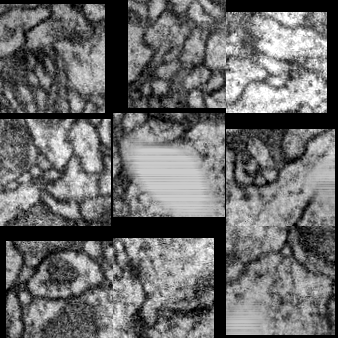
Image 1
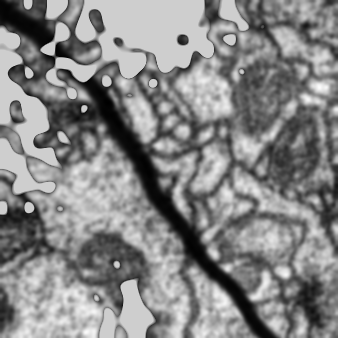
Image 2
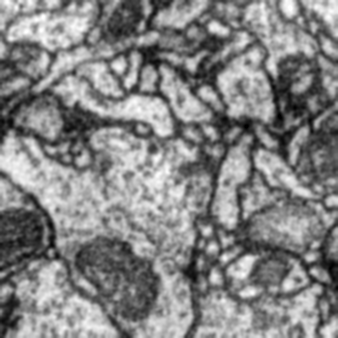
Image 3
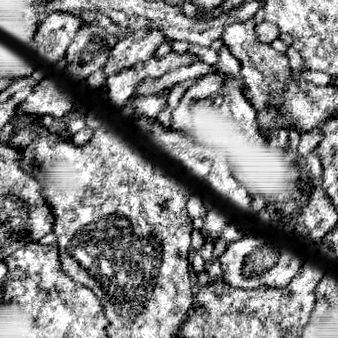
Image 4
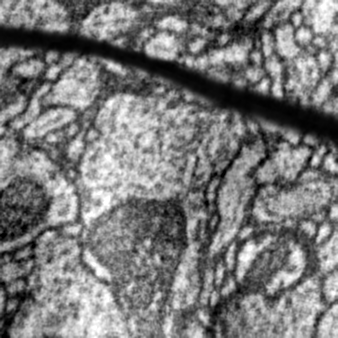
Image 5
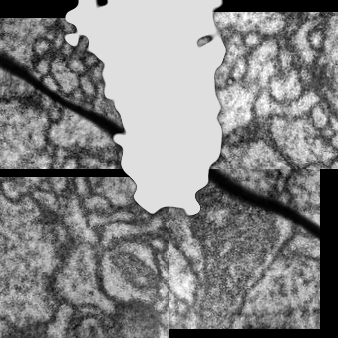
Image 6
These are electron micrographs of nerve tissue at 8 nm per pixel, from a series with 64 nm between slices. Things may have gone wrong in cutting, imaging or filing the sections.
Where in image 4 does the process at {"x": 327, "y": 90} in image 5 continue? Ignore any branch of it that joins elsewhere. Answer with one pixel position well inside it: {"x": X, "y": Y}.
{"x": 320, "y": 79}

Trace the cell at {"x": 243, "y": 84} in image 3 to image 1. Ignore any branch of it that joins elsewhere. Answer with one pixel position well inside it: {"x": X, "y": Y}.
{"x": 93, "y": 65}

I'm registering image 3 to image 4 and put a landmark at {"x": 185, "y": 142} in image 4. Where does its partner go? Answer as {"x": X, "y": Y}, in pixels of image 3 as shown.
{"x": 217, "y": 112}

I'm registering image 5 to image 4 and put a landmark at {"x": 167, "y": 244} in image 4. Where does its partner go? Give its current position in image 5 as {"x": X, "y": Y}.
{"x": 183, "y": 241}

